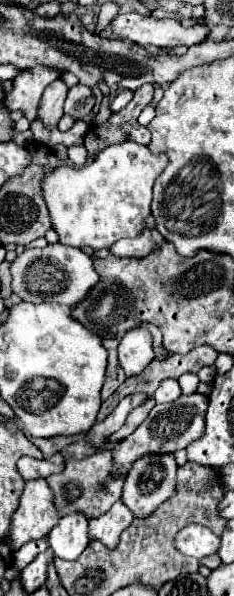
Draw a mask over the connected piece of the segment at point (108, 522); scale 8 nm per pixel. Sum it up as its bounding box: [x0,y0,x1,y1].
[89,501,131,549]

